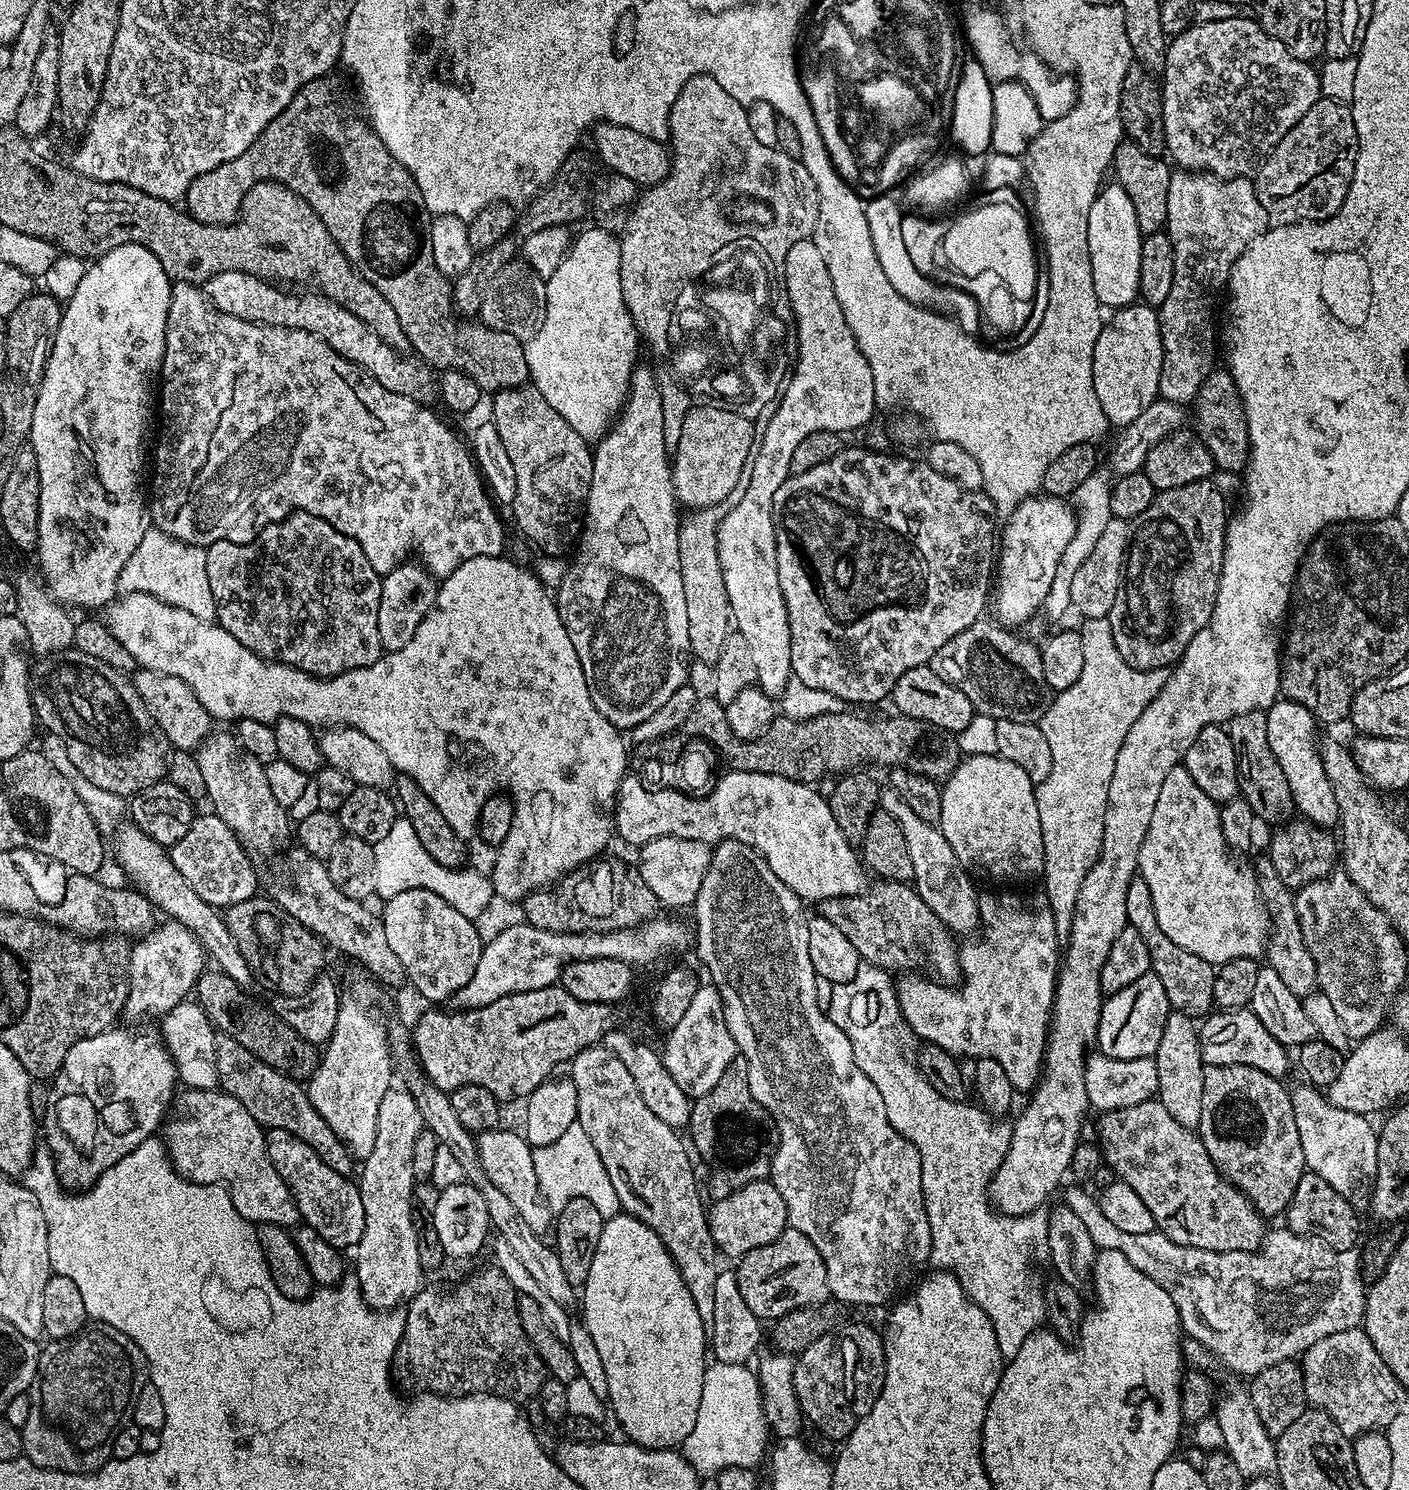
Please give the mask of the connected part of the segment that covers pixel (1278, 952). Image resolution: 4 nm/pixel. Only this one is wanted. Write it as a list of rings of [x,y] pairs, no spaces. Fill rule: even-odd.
[[[1260,854],[1260,857],[1254,860],[1254,867],[1258,890],[1266,906],[1270,925],[1266,949],[1267,967],[1272,968],[1296,996],[1303,998],[1317,987],[1317,967],[1314,964],[1314,954],[1310,954],[1306,946],[1306,938],[1302,938],[1302,922],[1296,909],[1293,889],[1286,887],[1282,878],[1278,878],[1278,870],[1274,870],[1274,862],[1270,862],[1267,854]]]

